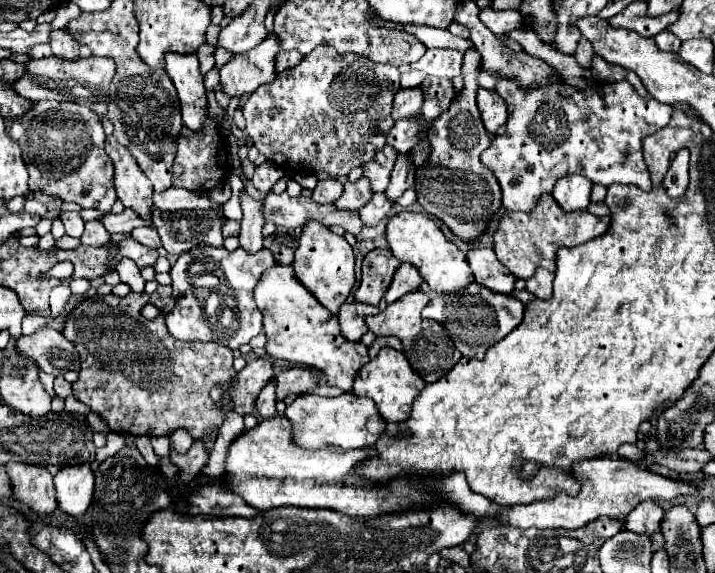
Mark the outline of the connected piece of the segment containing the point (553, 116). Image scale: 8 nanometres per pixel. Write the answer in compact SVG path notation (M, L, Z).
M501 81L497 87L499 95L505 99L509 109L507 131L503 135L493 137L491 145L481 153L481 161L489 167L503 191L503 207L507 211L529 211L537 205L539 197L551 193L555 183L569 175L579 173L587 177L591 183L599 183L609 187L613 183L635 185L643 191L649 191L651 179L647 165L643 161L643 139L663 129L673 113L673 107L653 101L653 97L639 97L637 91L629 83L611 83L611 85L591 85L581 89L569 87L567 83L553 83L535 89L521 89L511 81Z

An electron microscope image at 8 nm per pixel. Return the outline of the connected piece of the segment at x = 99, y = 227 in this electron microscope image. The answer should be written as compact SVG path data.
M99 219L85 223L85 231L81 235L83 245L101 247L101 245L107 245L109 241L111 241L111 237L109 237L109 233L105 231L105 227L103 227L103 223Z

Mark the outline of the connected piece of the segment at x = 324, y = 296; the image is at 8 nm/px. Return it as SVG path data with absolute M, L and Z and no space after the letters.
M309 221L305 225L303 235L299 239L299 247L295 251L293 269L295 269L297 279L313 293L313 297L335 315L339 313L339 307L347 301L355 285L353 267L355 267L353 249L341 235L331 233L327 227L323 227L317 221Z

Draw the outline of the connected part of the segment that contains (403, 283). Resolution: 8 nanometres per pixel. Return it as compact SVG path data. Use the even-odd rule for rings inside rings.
M401 263L401 267L397 269L397 275L393 277L391 287L385 293L385 301L393 303L403 295L413 293L421 287L421 283L423 283L423 277L417 273L417 269L413 269L413 265L409 263Z

